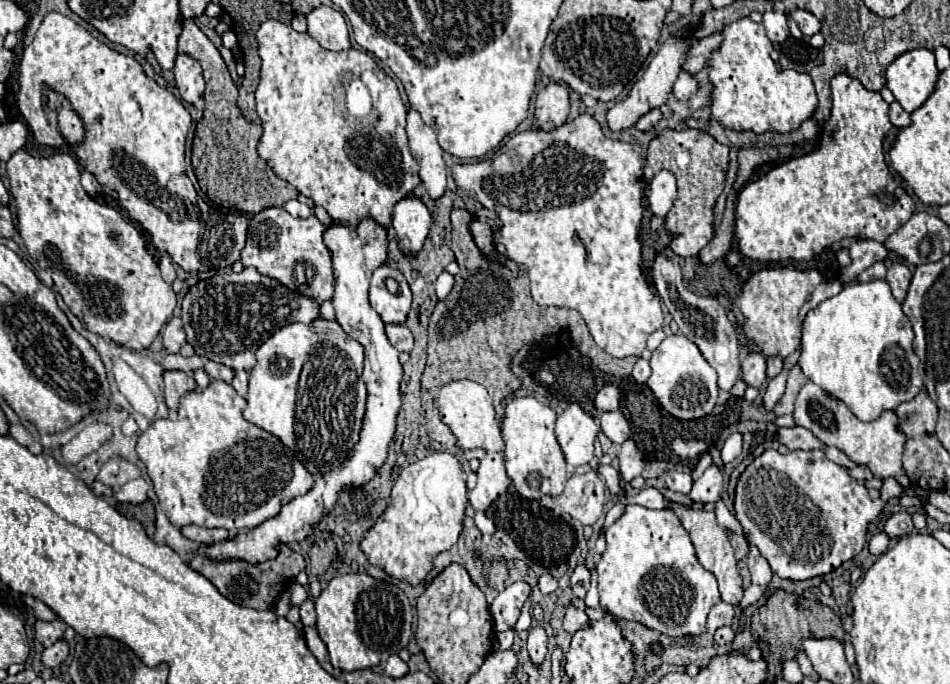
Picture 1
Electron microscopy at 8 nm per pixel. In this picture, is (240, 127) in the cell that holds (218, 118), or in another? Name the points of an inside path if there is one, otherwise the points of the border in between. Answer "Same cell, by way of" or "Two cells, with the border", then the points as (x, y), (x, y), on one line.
Same cell, by way of (229, 126)

